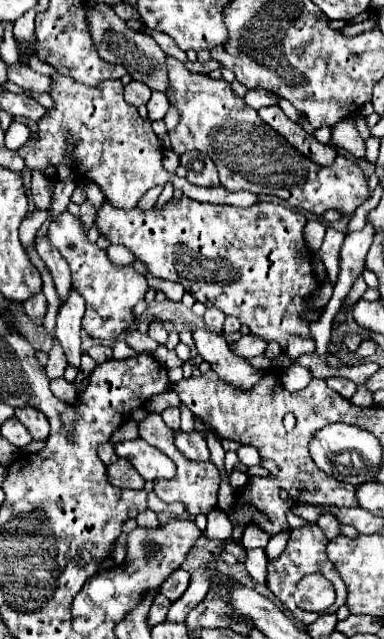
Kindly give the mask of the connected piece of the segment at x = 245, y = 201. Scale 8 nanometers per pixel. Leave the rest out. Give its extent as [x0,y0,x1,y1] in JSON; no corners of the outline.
[18,73,260,209]

